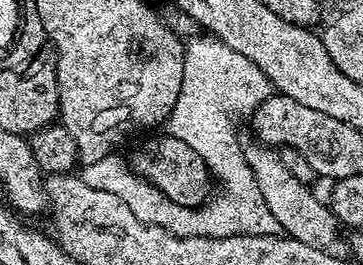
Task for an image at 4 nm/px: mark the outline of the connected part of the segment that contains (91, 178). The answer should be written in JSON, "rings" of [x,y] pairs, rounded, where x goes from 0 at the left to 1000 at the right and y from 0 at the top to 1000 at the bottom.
{"rings":[[[532,128],[507,151],[507,219],[501,264],[501,332],[471,430],[457,457],[460,509],[493,521],[545,574],[562,604],[562,623],[576,642],[576,660],[603,694],[601,717],[543,785],[490,777],[471,762],[468,747],[446,732],[413,687],[402,687],[375,649],[366,649],[350,600],[311,581],[292,596],[270,596],[270,611],[229,623],[215,660],[237,687],[237,702],[287,702],[292,672],[281,672],[287,649],[273,634],[298,634],[298,679],[331,709],[320,736],[320,709],[303,713],[303,732],[325,747],[364,740],[364,694],[375,694],[375,740],[397,740],[397,709],[408,709],[408,770],[380,762],[361,770],[358,792],[369,800],[397,845],[421,845],[468,883],[501,894],[639,894],[678,891],[758,891],[774,879],[771,853],[760,838],[722,732],[711,717],[700,657],[683,630],[669,589],[664,532],[656,536],[642,491],[639,453],[631,438],[639,400],[656,370],[645,340],[656,302],[683,302],[683,347],[700,385],[727,377],[752,358],[755,336],[741,298],[722,264],[667,204],[634,189],[634,174],[614,166],[609,151],[573,128]]]}

